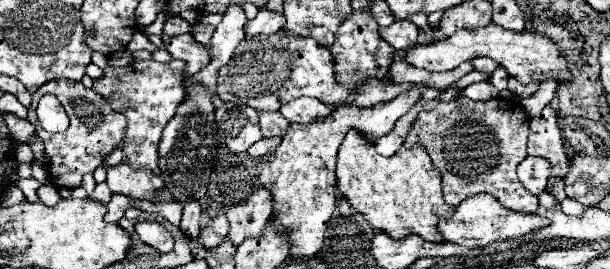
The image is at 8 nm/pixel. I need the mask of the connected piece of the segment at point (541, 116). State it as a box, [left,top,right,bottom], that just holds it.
[527,106,584,216]

